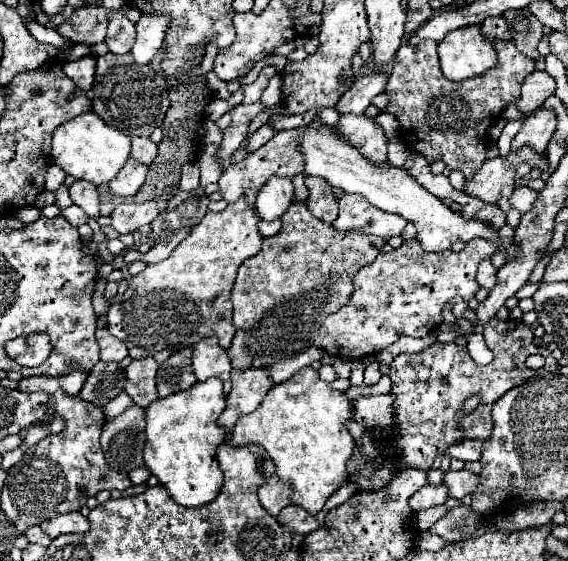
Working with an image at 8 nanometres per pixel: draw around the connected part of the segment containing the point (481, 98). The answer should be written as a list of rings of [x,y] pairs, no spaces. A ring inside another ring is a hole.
[[[421,40],[415,46],[403,44],[395,54],[385,90],[391,96],[387,112],[399,120],[403,142],[423,154],[427,162],[443,160],[447,168],[461,170],[465,178],[477,172],[485,162],[489,126],[501,116],[509,102],[521,96],[523,80],[535,70],[535,62],[523,56],[513,40],[495,40],[493,46],[499,60],[491,70],[465,82],[453,82],[441,74],[437,44],[433,40]]]

